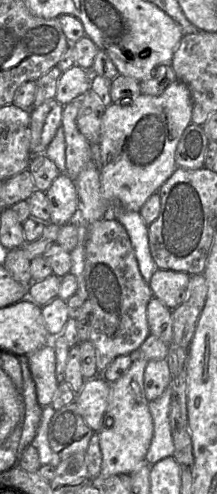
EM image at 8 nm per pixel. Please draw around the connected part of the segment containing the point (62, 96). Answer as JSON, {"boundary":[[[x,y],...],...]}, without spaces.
{"boundary":[[[78,65],[69,68],[59,78],[55,99],[64,106],[81,98],[91,89],[91,77],[91,70],[84,70]]]}

